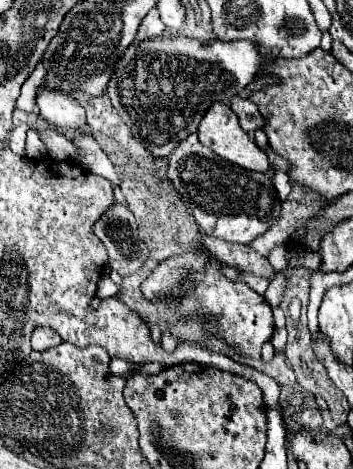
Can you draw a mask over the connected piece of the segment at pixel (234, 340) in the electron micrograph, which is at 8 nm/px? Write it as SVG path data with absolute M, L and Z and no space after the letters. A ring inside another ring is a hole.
M199 246L199 248L191 248L189 252L185 252L185 254L181 254L181 256L171 256L171 258L167 258L167 260L163 260L163 262L159 262L157 266L155 266L155 270L151 272L151 276L147 278L147 280L143 280L141 282L141 292L143 292L143 298L147 298L147 300L151 300L151 302L159 302L159 300L169 300L169 302L177 302L175 306L171 306L171 308L175 308L175 312L179 314L179 320L211 320L211 322L215 322L217 324L217 336L225 342L225 344L229 344L235 352L239 352L239 354L243 354L243 356L249 356L249 358L261 358L261 346L271 338L271 334L273 334L273 312L271 312L271 306L267 304L267 300L263 298L263 296L259 296L255 290L251 290L245 282L233 282L233 280L229 280L225 274L223 274L223 268L225 268L225 264L221 262L221 260L217 260L217 258L213 258L213 254L209 252L209 250L205 250L203 246Z

